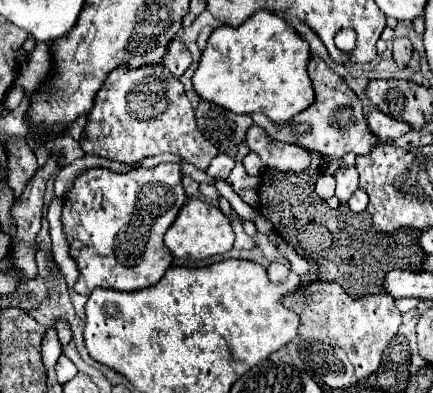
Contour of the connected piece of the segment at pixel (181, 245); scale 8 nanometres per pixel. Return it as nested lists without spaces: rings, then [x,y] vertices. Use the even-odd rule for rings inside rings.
[[[198,198],[186,200],[178,218],[174,220],[174,224],[168,228],[164,236],[164,244],[172,252],[172,256],[190,258],[190,260],[202,260],[214,254],[224,254],[232,250],[232,242],[234,242],[234,232],[232,232],[230,220],[216,206],[202,202]]]

